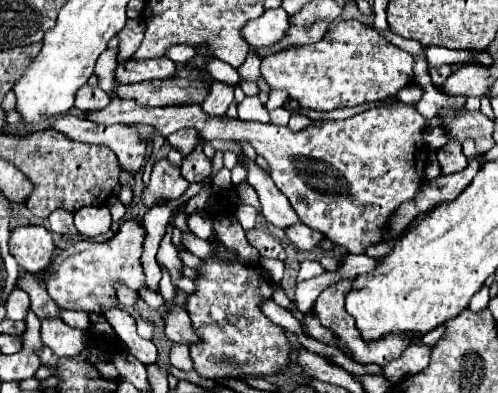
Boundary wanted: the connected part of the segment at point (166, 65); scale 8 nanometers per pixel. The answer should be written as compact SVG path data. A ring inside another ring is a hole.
M157 57L157 59L129 59L123 65L117 65L115 79L119 83L135 83L145 79L167 79L175 77L177 65L169 57Z

